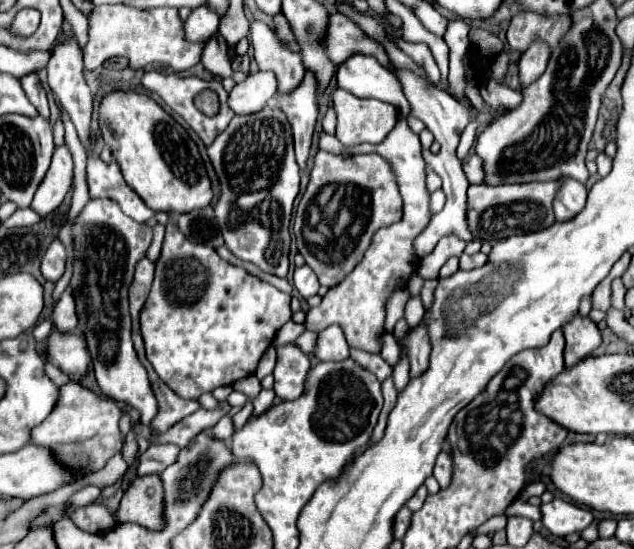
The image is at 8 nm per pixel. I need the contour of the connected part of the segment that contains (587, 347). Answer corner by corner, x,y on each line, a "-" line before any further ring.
576,313
568,323
562,325
562,333
566,339
564,361
566,365
578,363
578,359
588,357
600,345
600,331
590,317
582,317

